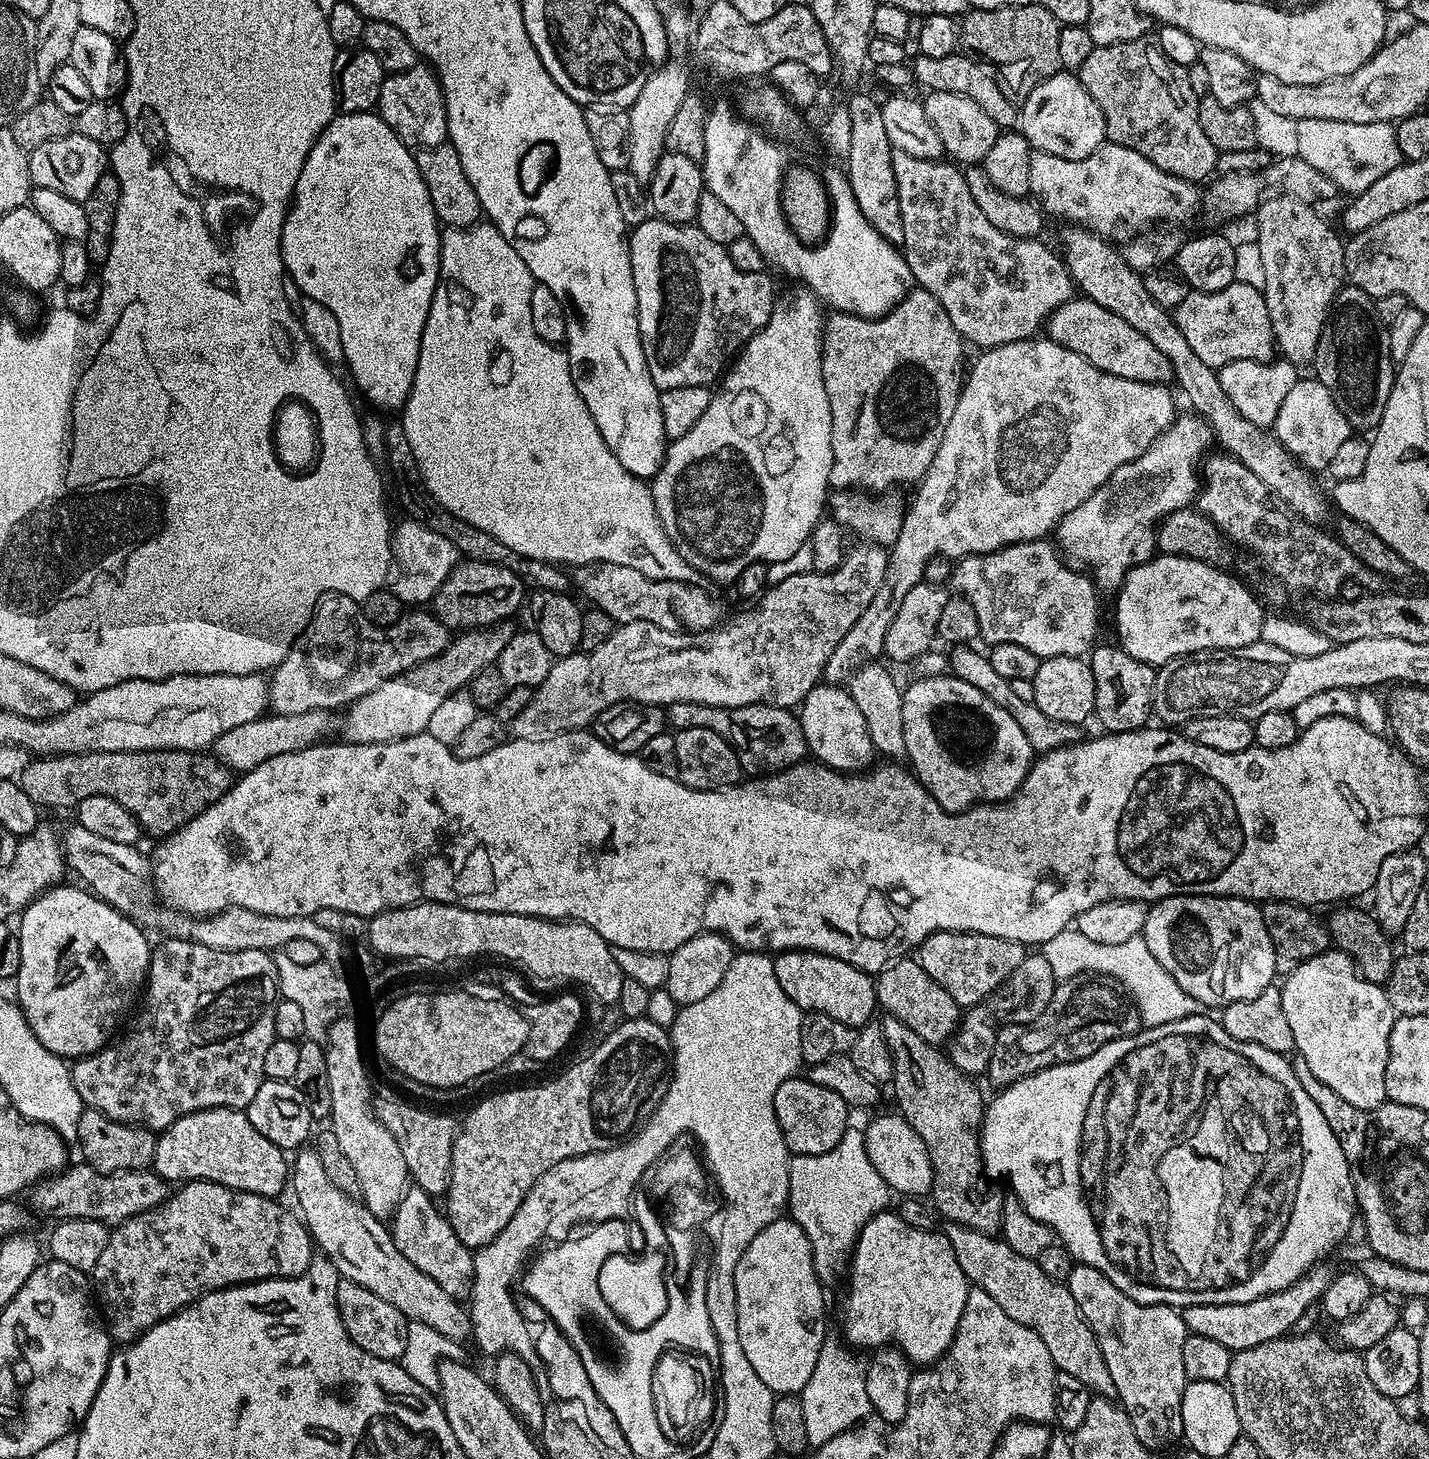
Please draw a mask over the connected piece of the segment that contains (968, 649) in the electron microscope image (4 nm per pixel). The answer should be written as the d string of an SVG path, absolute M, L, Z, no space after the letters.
M956 646L951 649L951 675L956 676L962 682L970 682L970 686L978 686L978 690L982 690L982 694L986 694L986 698L998 702L998 706L1002 706L1002 710L1006 710L1010 714L1010 718L1014 718L1014 722L1018 722L1018 726L1022 726L1022 734L1026 734L1026 738L1030 738L1033 753L1043 754L1055 748L1065 748L1067 744L1074 744L1081 739L1081 725L1058 722L1058 718L1049 718L1047 714L1042 714L1042 710L1038 710L1036 704L1021 699L1013 691L1011 680L1002 678L1002 674L994 671L994 666L990 666L987 655L983 651L975 652L974 649L975 647L972 646Z

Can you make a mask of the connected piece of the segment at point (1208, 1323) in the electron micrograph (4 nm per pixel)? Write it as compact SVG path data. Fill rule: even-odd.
M1321 1262L1309 1270L1302 1278L1298 1278L1288 1288L1278 1290L1269 1296L1258 1298L1245 1304L1190 1304L1183 1309L1182 1315L1189 1333L1202 1338L1211 1338L1214 1342L1222 1342L1233 1352L1250 1350L1250 1346L1260 1346L1262 1342L1273 1340L1279 1336L1289 1335L1292 1328L1308 1311L1319 1305L1326 1294L1326 1286L1330 1286L1334 1268L1328 1262Z

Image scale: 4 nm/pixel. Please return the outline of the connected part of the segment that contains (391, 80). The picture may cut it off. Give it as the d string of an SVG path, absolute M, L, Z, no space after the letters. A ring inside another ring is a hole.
M418 62L410 70L385 75L382 82L382 94L378 94L375 111L386 122L386 126L390 126L390 130L394 130L394 134L398 134L398 138L402 138L402 142L413 150L433 148L447 141L448 123L446 122L446 102L442 94L442 86L436 73L427 63Z

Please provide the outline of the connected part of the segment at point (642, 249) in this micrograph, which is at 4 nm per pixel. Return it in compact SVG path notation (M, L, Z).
M650 218L646 222L635 225L628 237L628 253L630 254L630 266L634 278L634 290L638 302L638 330L642 338L642 350L646 354L646 362L650 370L650 378L654 386L661 390L666 388L677 388L678 386L712 386L721 379L722 373L729 367L730 361L739 353L740 349L748 343L748 340L758 330L766 326L766 322L772 313L774 303L774 292L772 296L772 280L767 271L743 272L730 262L730 254L725 245L713 242L706 238L702 230L692 224L671 224L659 218Z

